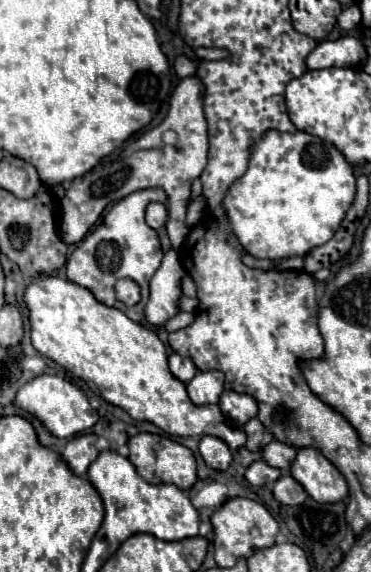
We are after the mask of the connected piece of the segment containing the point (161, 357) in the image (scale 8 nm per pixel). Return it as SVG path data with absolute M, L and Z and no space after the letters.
M39 277L37 283L31 281L25 291L25 303L29 307L31 321L31 341L33 347L59 363L63 369L71 371L75 377L81 377L91 391L101 395L107 403L125 409L137 421L151 421L165 433L173 437L201 437L213 435L223 439L231 451L245 447L245 431L229 425L221 415L219 405L213 407L193 407L189 395L185 395L185 383L171 375L167 365L167 351L161 339L145 325L131 321L123 311L99 303L91 291L59 277Z

